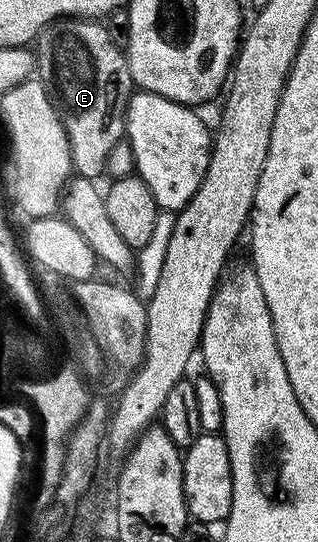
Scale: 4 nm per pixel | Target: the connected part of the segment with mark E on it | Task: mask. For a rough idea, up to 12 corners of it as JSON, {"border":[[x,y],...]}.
{"border":[[54,19],[35,71],[74,172],[105,175],[134,86],[104,22]]}

